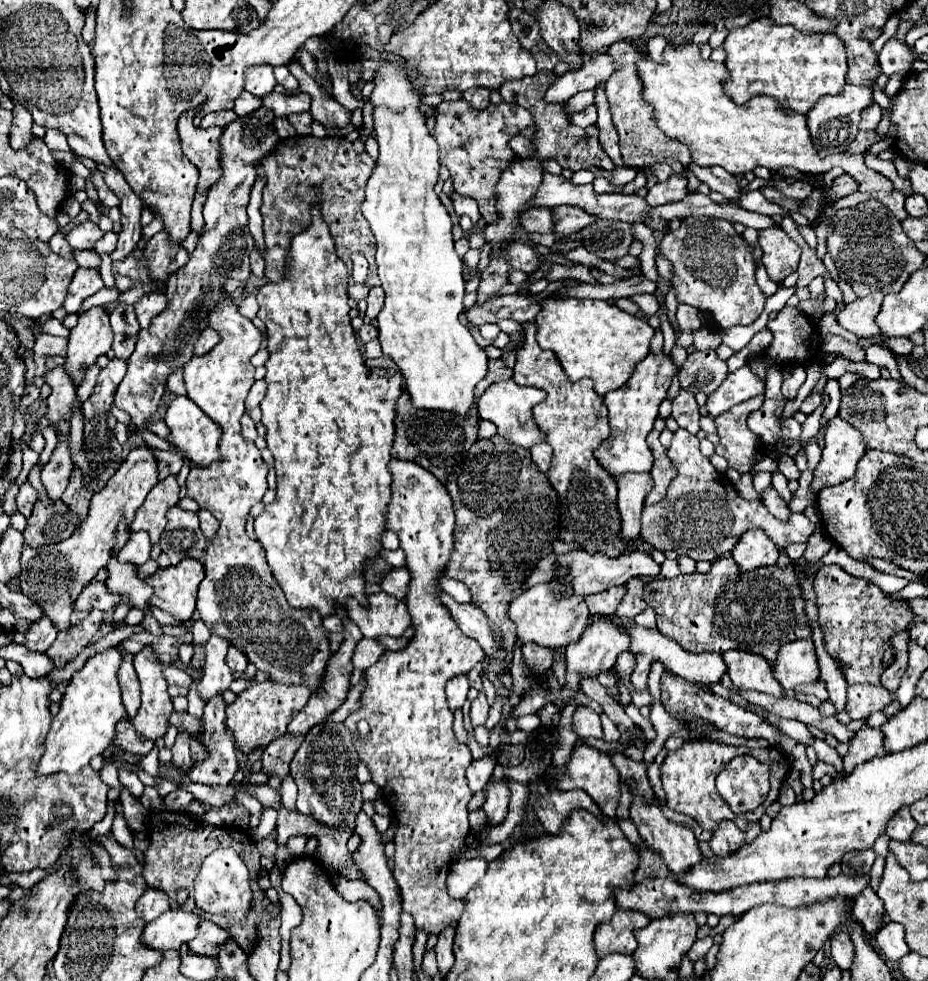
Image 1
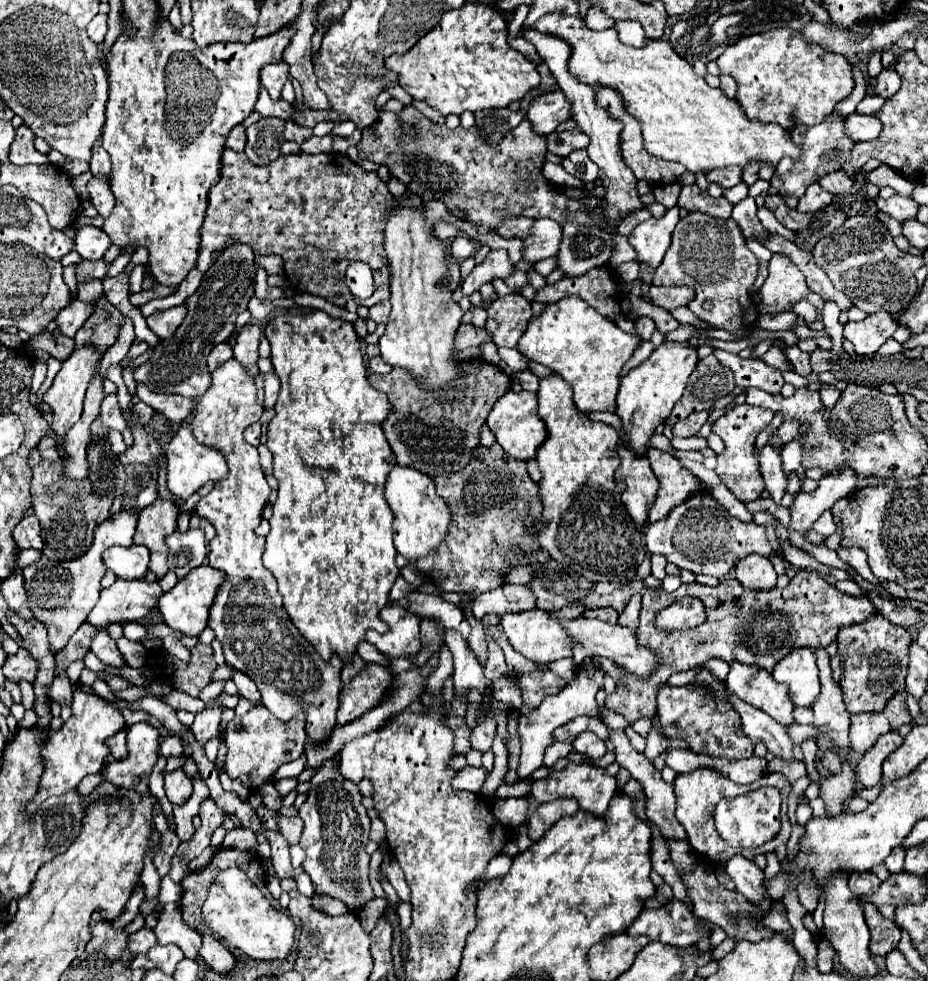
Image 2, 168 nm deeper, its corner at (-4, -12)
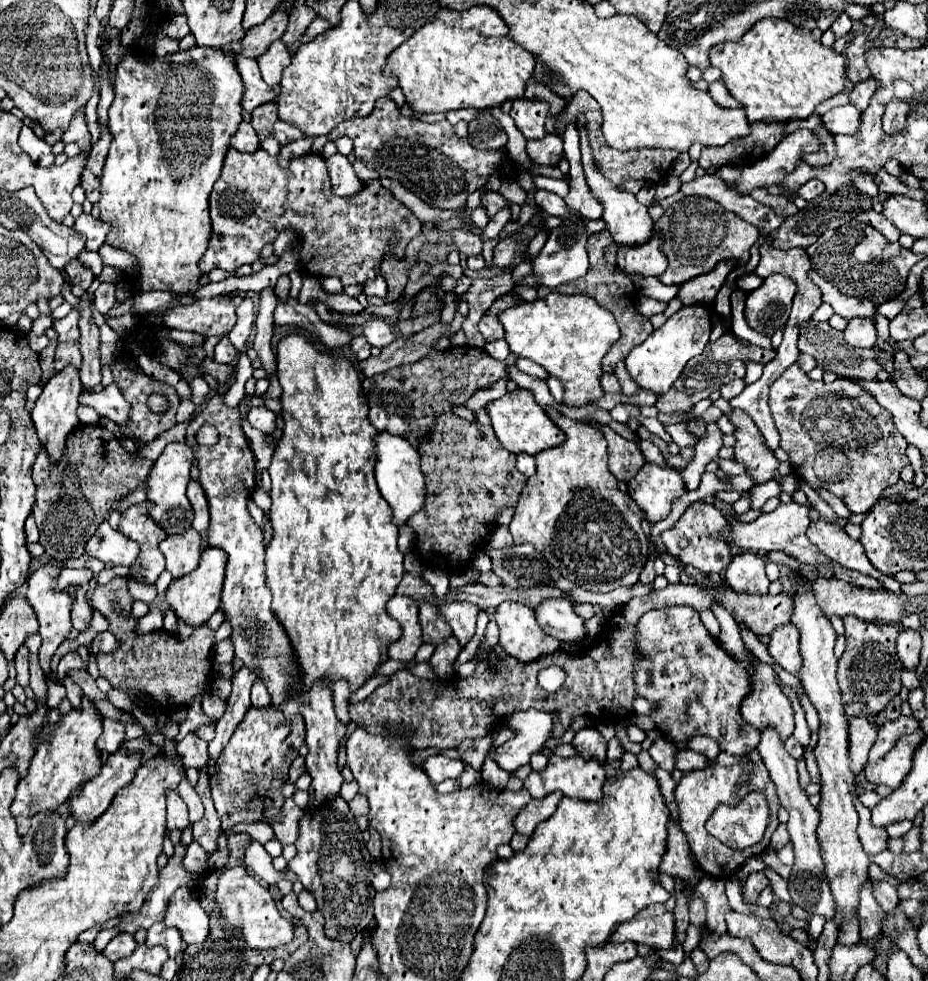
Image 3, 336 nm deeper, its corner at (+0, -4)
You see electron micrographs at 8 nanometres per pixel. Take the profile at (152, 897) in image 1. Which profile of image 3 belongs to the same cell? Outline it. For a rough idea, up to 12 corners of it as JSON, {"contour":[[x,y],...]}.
{"contour":[[119,933],[105,947],[111,961],[129,957],[137,941],[129,933]]}

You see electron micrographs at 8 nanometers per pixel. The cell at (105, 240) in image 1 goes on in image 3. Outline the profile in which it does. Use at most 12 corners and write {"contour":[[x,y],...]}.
{"contour":[[77,257],[65,271],[71,277],[71,293],[81,297],[91,285],[93,271]]}

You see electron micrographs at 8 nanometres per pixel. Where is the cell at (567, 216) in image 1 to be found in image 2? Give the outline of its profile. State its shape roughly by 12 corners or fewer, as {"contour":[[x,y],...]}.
{"contour":[[533,221],[523,239],[523,259],[537,263],[555,257],[561,225]]}

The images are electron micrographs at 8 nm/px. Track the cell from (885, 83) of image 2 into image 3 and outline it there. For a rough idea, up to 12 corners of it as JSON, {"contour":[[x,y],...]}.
{"contour":[[869,77],[855,85],[849,103],[865,111],[879,89],[879,81]]}

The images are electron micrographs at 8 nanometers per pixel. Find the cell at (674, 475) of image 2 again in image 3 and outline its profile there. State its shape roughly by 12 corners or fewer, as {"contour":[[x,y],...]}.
{"contour":[[645,463],[627,483],[649,523],[687,493],[681,471]]}

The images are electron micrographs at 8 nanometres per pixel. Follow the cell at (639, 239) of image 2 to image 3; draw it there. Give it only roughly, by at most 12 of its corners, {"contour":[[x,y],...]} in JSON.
{"contour":[[661,233],[645,245],[621,245],[617,267],[625,273],[661,275],[667,269]]}

